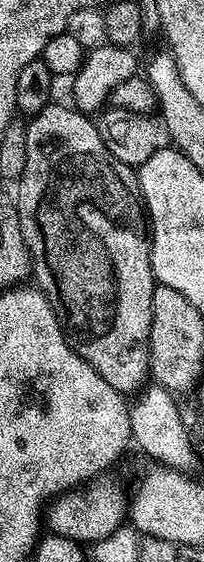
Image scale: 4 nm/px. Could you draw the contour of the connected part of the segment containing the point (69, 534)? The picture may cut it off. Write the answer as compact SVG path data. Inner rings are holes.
M103 480L88 481L51 499L45 510L46 529L80 544L101 542L122 531L129 518L128 491L117 482L99 481Z

